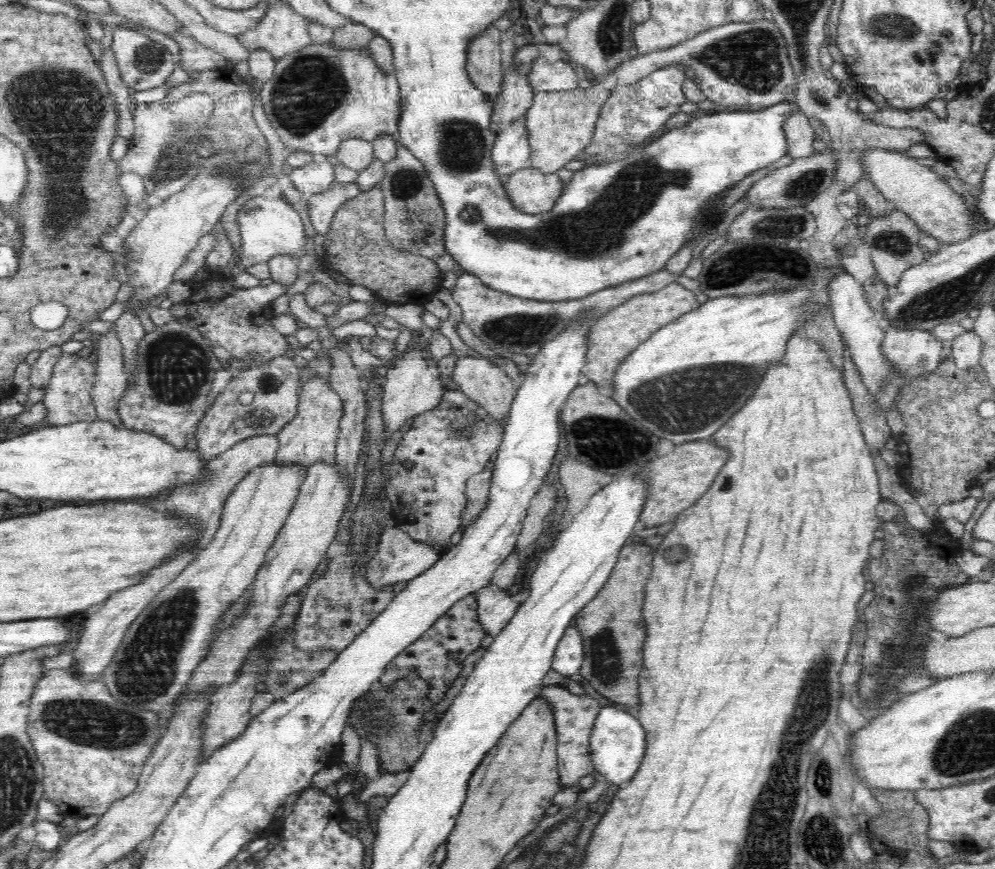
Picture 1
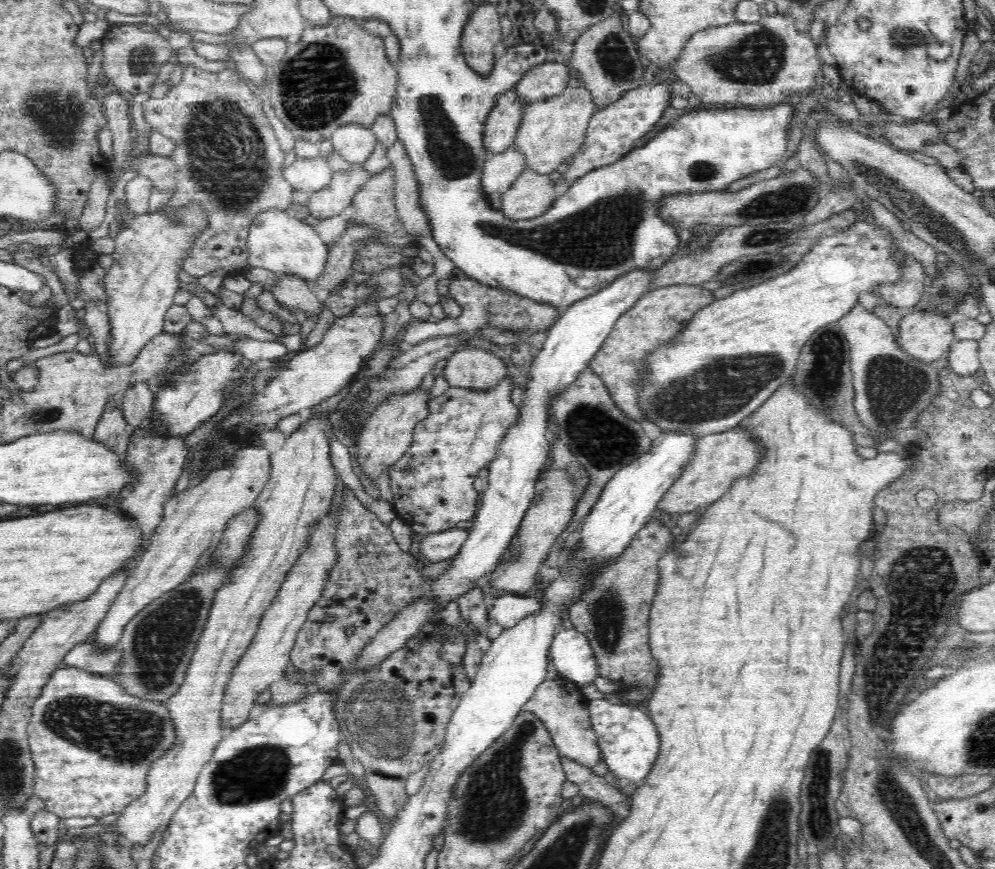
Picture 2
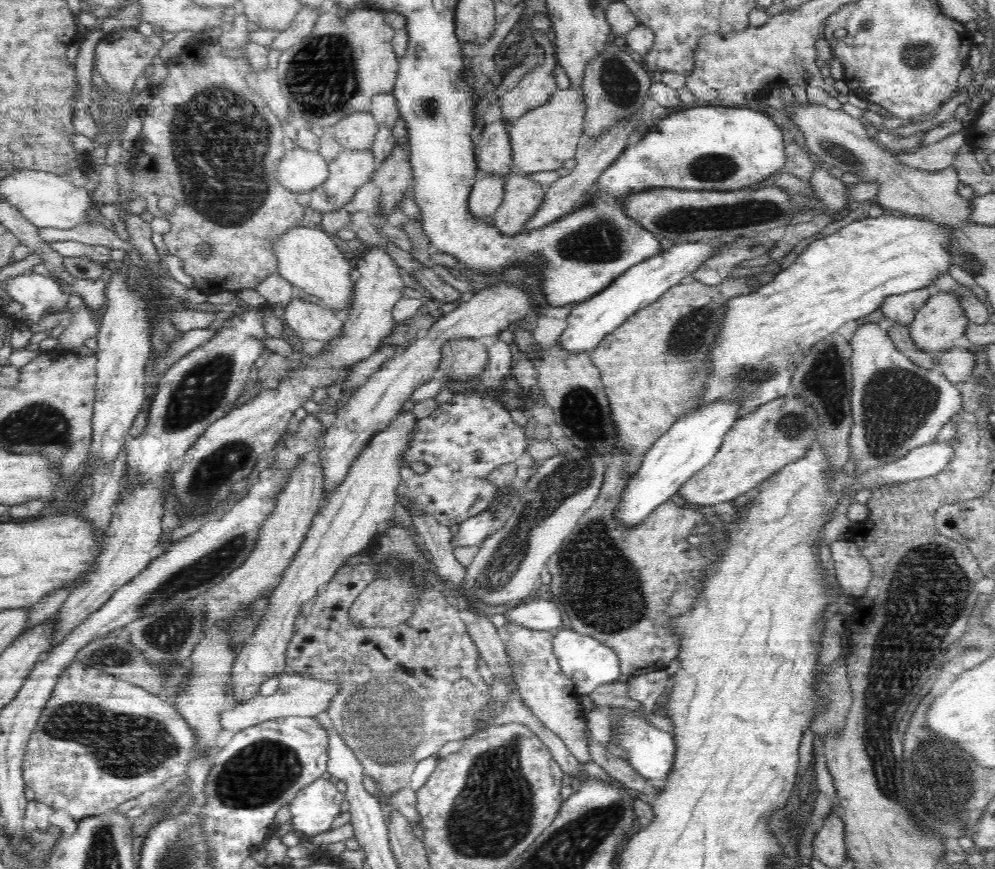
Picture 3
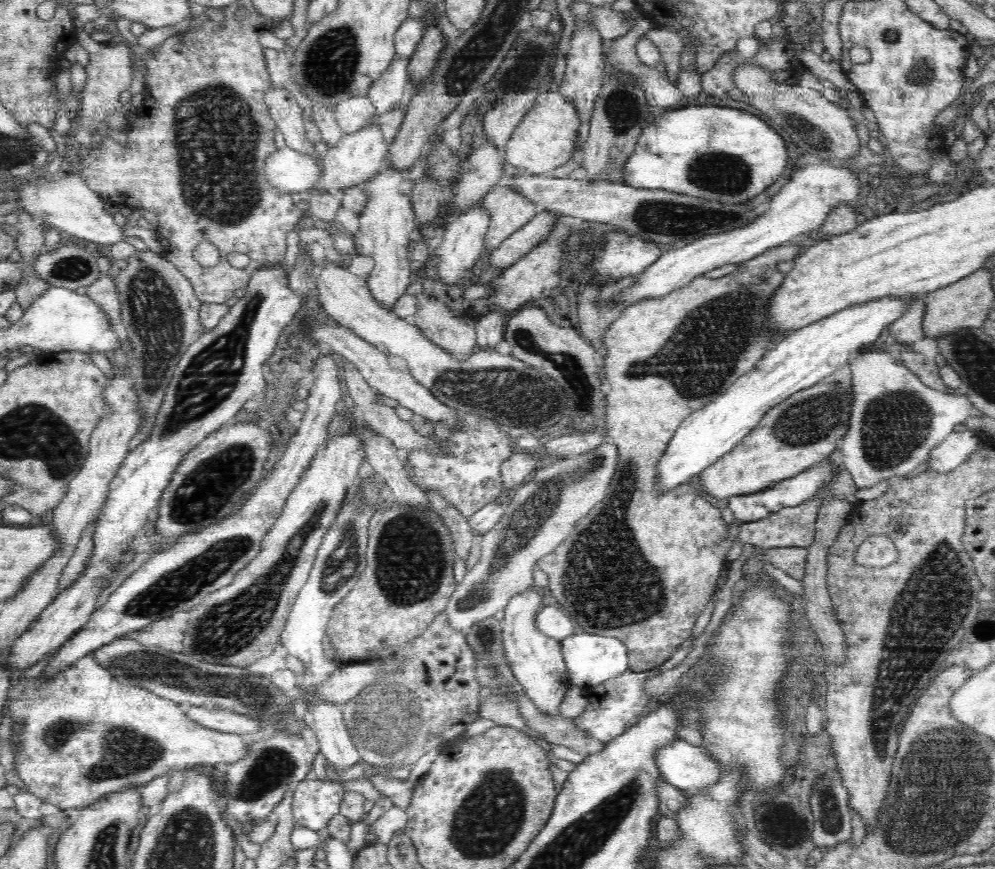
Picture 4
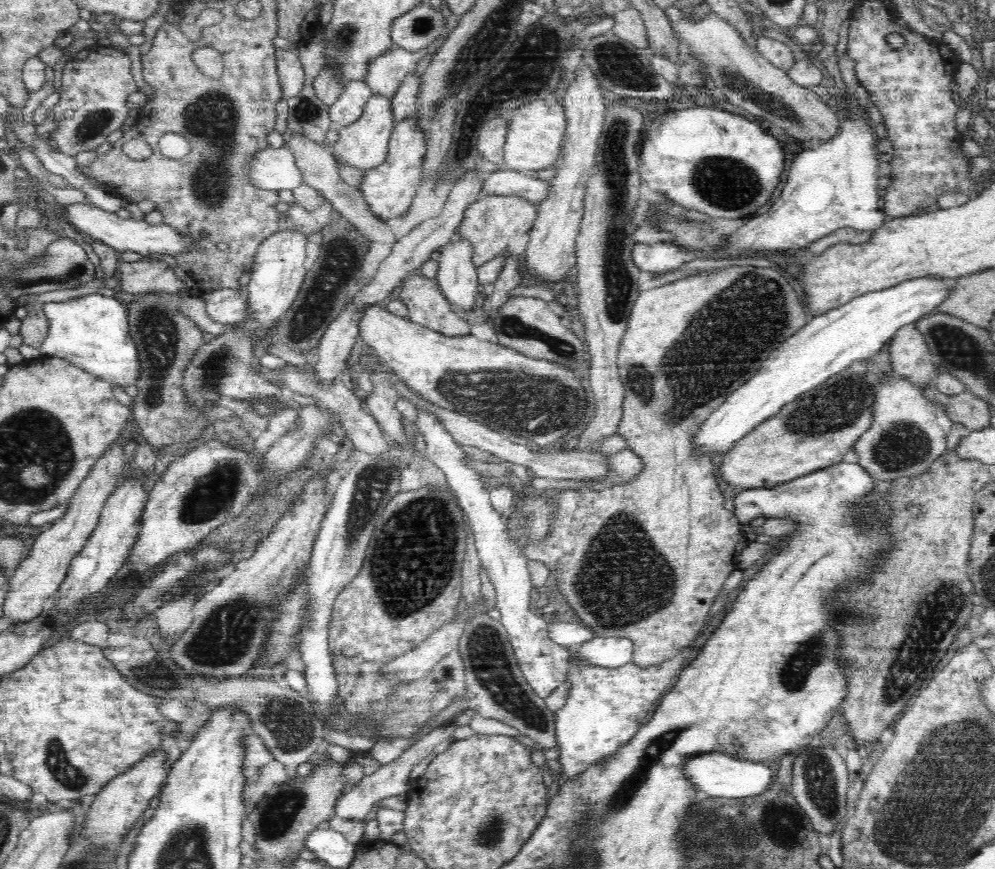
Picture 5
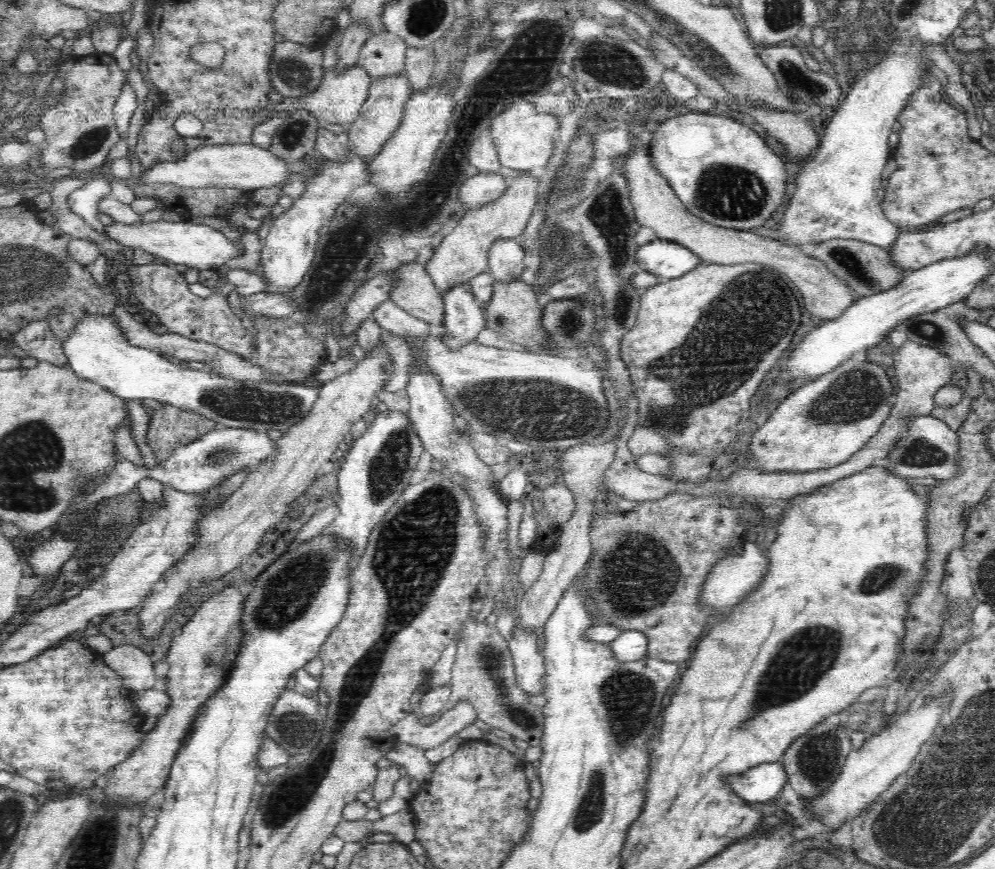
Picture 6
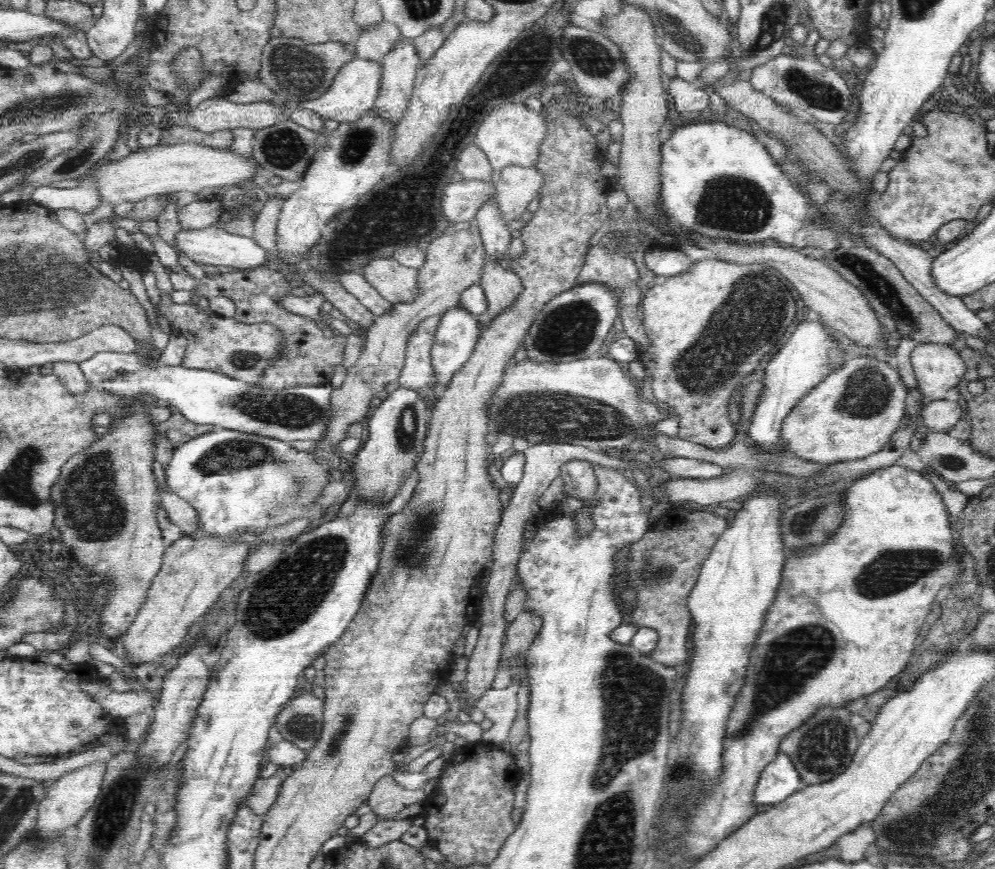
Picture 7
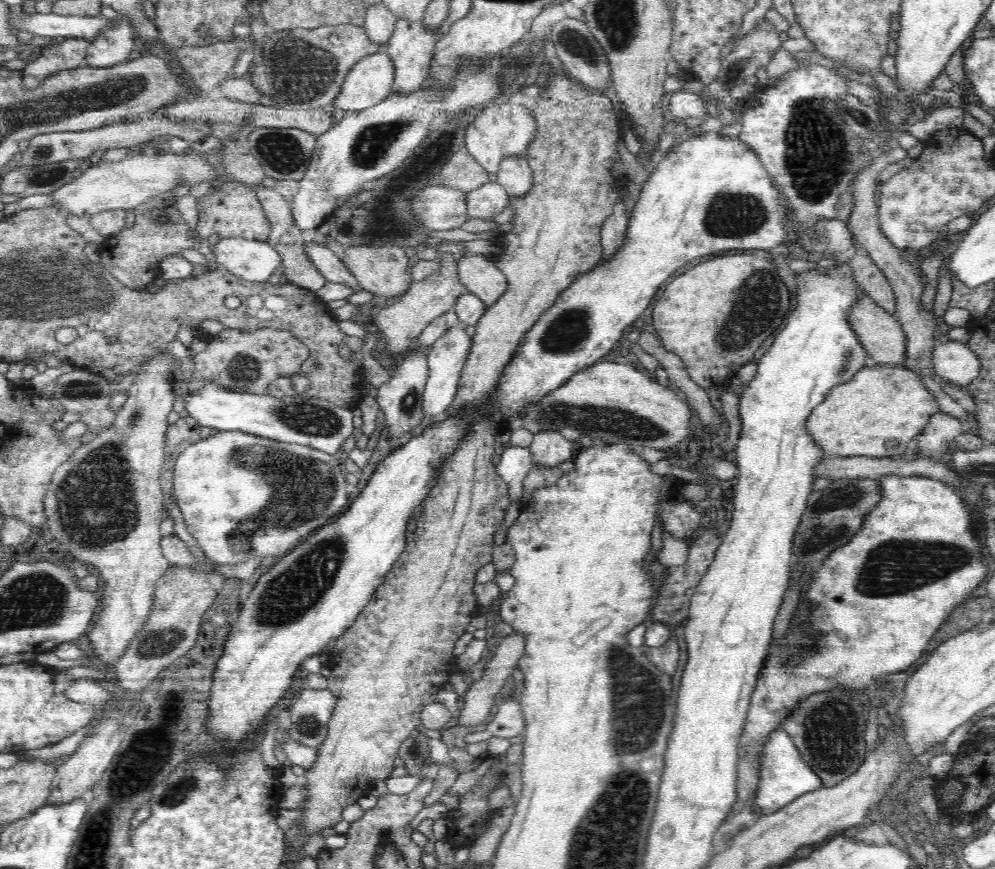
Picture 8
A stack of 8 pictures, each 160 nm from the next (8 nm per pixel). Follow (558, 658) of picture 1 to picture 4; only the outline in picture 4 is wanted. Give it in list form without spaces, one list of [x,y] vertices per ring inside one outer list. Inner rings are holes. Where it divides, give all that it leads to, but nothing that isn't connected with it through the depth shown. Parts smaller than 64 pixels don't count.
[[[583,631],[581,634],[566,636],[560,641],[560,645],[569,680],[579,688],[600,684],[629,669],[628,649],[618,638],[598,636]]]

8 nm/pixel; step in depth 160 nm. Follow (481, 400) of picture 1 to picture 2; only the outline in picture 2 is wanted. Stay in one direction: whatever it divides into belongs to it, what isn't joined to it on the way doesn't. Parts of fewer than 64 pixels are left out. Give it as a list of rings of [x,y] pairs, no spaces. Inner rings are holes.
[[[479,344],[476,348],[455,350],[445,361],[443,372],[450,387],[485,391],[508,375],[508,370],[490,346]]]

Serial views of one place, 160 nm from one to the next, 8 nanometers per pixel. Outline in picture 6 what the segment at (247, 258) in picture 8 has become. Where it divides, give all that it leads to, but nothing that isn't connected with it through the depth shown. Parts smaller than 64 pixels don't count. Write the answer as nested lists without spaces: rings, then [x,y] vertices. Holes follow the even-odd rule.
[[[160,219],[156,222],[140,224],[122,224],[115,222],[114,225],[108,225],[106,233],[108,238],[120,243],[122,246],[131,246],[144,249],[153,254],[158,260],[170,264],[184,264],[186,267],[194,267],[198,270],[217,270],[222,264],[229,260],[240,257],[240,247],[236,241],[226,238],[226,235],[220,231],[204,224],[191,223],[186,221],[170,222]]]

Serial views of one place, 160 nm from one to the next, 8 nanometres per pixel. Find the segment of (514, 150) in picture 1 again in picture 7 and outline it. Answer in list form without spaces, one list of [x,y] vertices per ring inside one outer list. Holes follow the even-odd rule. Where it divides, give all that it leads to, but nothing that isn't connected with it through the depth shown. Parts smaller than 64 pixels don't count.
[[[459,306],[442,314],[442,321],[436,332],[434,347],[431,348],[431,363],[437,388],[439,388],[438,392],[445,391],[454,374],[468,362],[476,344],[478,344],[478,340],[480,340],[481,328],[479,328],[479,324],[476,314],[470,314]]]

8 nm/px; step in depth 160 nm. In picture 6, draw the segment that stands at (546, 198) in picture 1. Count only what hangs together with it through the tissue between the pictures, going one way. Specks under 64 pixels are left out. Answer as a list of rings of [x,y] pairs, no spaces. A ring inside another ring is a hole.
[[[527,172],[507,179],[504,193],[495,201],[468,210],[456,227],[442,239],[440,245],[433,249],[432,258],[426,262],[424,269],[441,296],[446,295],[453,287],[468,284],[478,274],[489,272],[488,251],[495,240],[508,237],[519,240],[522,236],[536,206],[539,178]]]

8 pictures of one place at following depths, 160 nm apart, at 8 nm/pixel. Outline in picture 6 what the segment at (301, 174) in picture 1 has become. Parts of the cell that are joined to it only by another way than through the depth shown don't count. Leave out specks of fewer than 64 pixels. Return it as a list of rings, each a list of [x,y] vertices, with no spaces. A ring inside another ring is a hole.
[[[248,144],[199,146],[171,161],[160,161],[143,172],[143,184],[177,184],[182,188],[227,188],[251,191],[257,188],[282,186],[299,180],[289,170],[290,164],[267,151],[267,147]]]

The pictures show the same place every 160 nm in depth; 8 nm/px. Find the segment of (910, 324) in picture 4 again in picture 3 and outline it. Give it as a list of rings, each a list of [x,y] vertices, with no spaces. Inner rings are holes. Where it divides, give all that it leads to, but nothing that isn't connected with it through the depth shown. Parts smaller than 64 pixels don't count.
[[[931,286],[926,289],[911,291],[894,297],[887,297],[880,308],[886,318],[908,327],[913,321],[916,312],[920,310],[935,294],[936,290]]]

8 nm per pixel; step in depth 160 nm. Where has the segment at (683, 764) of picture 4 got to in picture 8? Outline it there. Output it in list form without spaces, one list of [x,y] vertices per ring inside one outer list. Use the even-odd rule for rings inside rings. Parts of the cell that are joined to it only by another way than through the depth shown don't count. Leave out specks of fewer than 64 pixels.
[[[782,726],[770,732],[769,736],[760,750],[760,782],[755,792],[756,807],[763,813],[781,810],[798,796],[823,788],[822,780],[806,764]]]

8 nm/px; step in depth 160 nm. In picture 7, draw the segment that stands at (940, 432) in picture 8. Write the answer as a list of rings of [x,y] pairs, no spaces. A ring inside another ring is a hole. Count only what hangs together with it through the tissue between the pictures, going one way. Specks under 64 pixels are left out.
[[[945,399],[930,402],[922,410],[922,420],[929,430],[934,432],[950,432],[954,424],[964,417],[960,405]]]

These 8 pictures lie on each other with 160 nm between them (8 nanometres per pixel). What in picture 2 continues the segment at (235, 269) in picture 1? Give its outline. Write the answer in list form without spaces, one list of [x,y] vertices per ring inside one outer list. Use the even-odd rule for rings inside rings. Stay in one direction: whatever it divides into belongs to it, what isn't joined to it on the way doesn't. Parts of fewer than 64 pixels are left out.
[[[269,208],[254,218],[247,236],[250,267],[266,268],[278,276],[294,275],[302,281],[321,278],[328,263],[328,246],[309,221],[298,220],[284,210]]]

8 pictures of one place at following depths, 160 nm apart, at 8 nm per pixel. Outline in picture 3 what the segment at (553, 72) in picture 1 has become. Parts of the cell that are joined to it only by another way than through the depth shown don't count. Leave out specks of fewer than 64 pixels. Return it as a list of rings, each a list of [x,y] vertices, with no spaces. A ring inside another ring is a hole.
[[[556,56],[546,58],[542,66],[535,68],[516,87],[499,97],[503,120],[513,123],[529,110],[548,102],[548,99],[558,90],[553,75],[557,64]]]

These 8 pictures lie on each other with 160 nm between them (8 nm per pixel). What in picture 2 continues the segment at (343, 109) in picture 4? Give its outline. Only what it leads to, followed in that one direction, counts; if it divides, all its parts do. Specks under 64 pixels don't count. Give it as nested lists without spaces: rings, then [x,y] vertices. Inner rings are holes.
[[[356,123],[339,126],[330,138],[333,150],[352,164],[362,164],[377,145],[376,135],[371,127]]]

